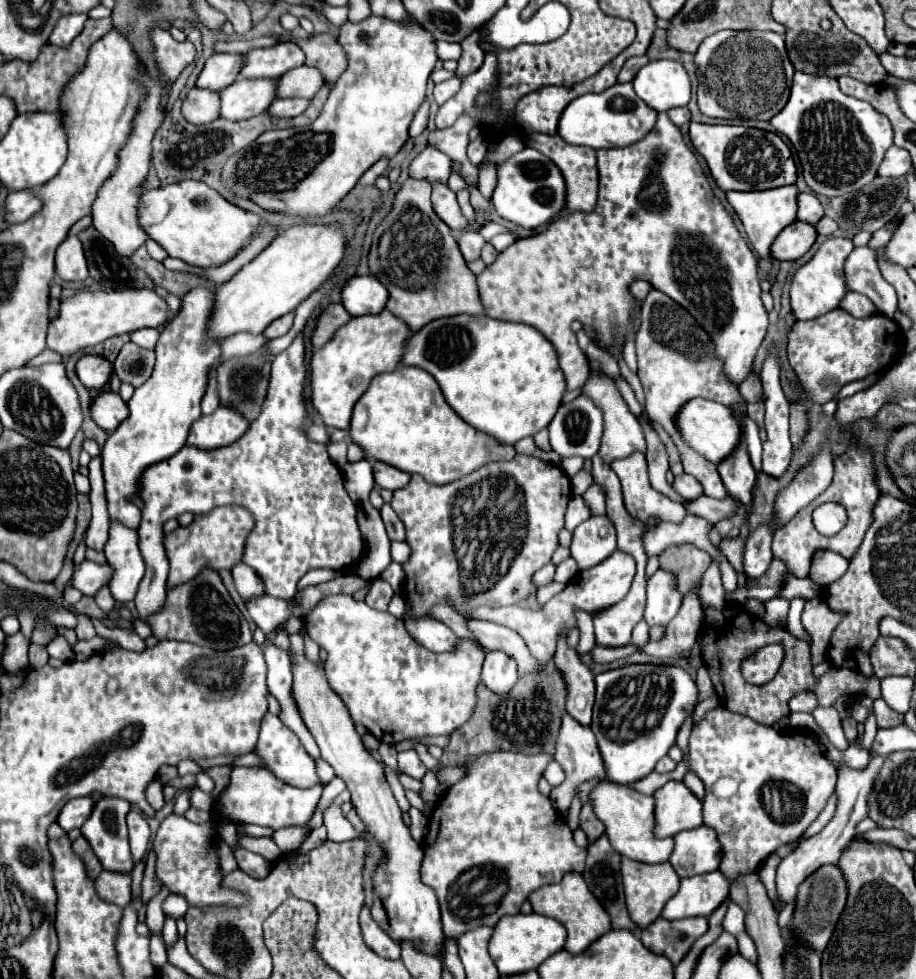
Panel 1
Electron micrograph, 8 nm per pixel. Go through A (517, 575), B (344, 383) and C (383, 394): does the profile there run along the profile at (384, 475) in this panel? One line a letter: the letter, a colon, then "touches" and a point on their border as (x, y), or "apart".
A: touches (404, 486)
B: apart
C: touches (392, 466)

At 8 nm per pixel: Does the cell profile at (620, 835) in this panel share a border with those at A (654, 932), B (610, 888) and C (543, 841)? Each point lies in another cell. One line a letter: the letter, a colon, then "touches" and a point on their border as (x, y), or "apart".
A: apart
B: touches (612, 846)
C: apart

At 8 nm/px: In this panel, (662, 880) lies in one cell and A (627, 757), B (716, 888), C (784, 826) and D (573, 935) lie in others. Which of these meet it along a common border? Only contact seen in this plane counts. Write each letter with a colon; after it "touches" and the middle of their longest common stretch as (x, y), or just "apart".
A: apart
B: touches (670, 897)
C: apart
D: apart

